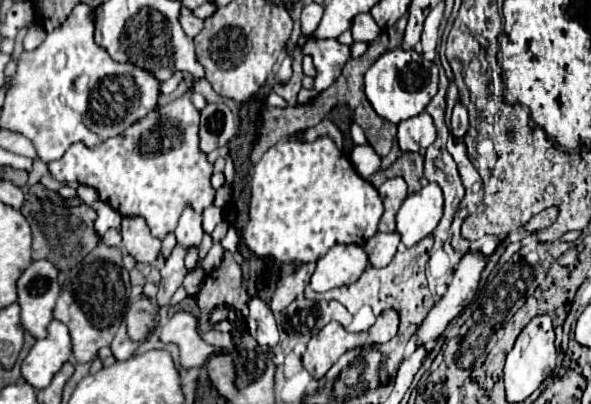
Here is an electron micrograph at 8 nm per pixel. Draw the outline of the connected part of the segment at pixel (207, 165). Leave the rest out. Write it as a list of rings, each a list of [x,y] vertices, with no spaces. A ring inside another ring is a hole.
[[[182,96],[166,106],[158,106],[150,110],[144,118],[136,120],[122,134],[104,140],[98,148],[88,148],[84,142],[74,142],[60,160],[48,164],[48,170],[52,178],[60,182],[66,184],[80,182],[96,188],[100,198],[106,204],[110,204],[116,212],[120,212],[122,216],[144,218],[148,228],[152,230],[152,236],[164,240],[168,232],[174,232],[184,208],[190,206],[196,212],[204,212],[214,202],[216,190],[210,186],[210,176],[214,166],[212,162],[208,162],[206,154],[198,146],[200,144],[198,122],[200,122],[200,112],[194,108],[188,96]]]

